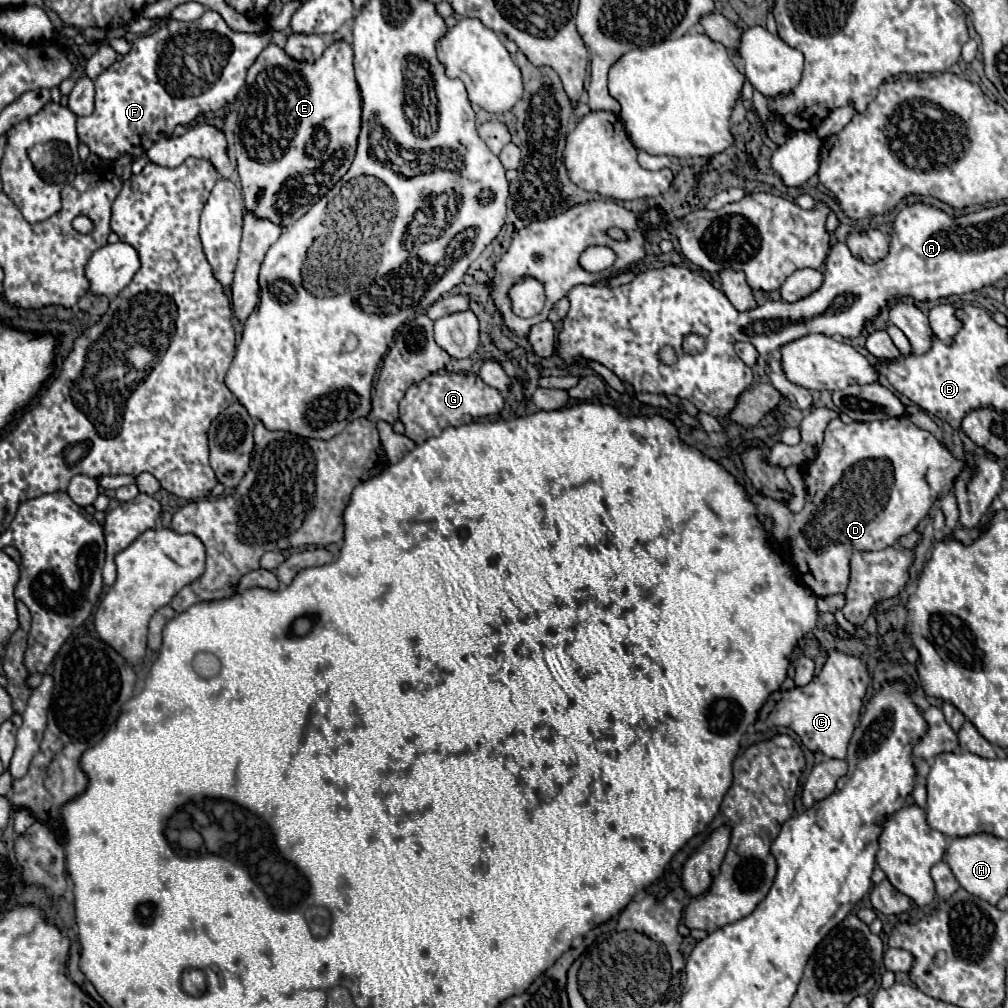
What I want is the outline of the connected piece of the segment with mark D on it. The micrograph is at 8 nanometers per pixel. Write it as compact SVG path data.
M906 415L888 421L850 425L844 425L840 419L834 419L824 431L824 441L816 457L812 459L812 463L806 465L806 505L802 507L802 511L792 513L786 503L768 499L760 493L752 495L752 503L756 505L756 511L760 515L772 519L770 535L776 543L788 549L802 583L812 589L814 595L826 597L846 591L850 579L852 553L880 551L896 545L902 535L918 527L918 523L926 517L934 501L952 491L954 481L964 471L964 467L964 459L958 459L944 443L940 443L932 433L916 427Z

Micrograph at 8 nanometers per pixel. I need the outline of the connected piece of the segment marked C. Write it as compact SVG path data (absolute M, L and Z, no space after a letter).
M834 649L828 653L828 659L820 673L808 685L794 687L788 691L776 691L770 697L776 701L766 721L770 719L772 725L790 727L810 751L820 751L826 757L844 759L848 741L858 723L868 681L870 681L868 671L860 659Z

